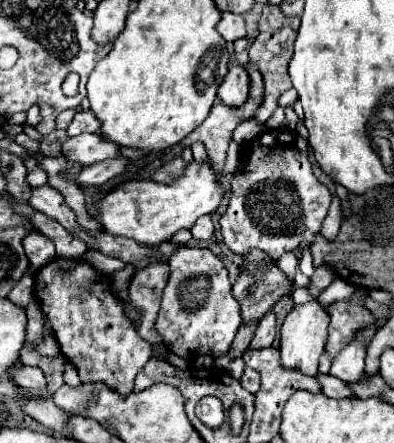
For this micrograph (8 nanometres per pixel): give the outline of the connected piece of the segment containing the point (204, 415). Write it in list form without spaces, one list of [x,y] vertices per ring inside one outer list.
[[[204,397],[204,399],[200,399],[196,403],[196,415],[208,427],[218,427],[224,421],[222,403],[216,397]]]

